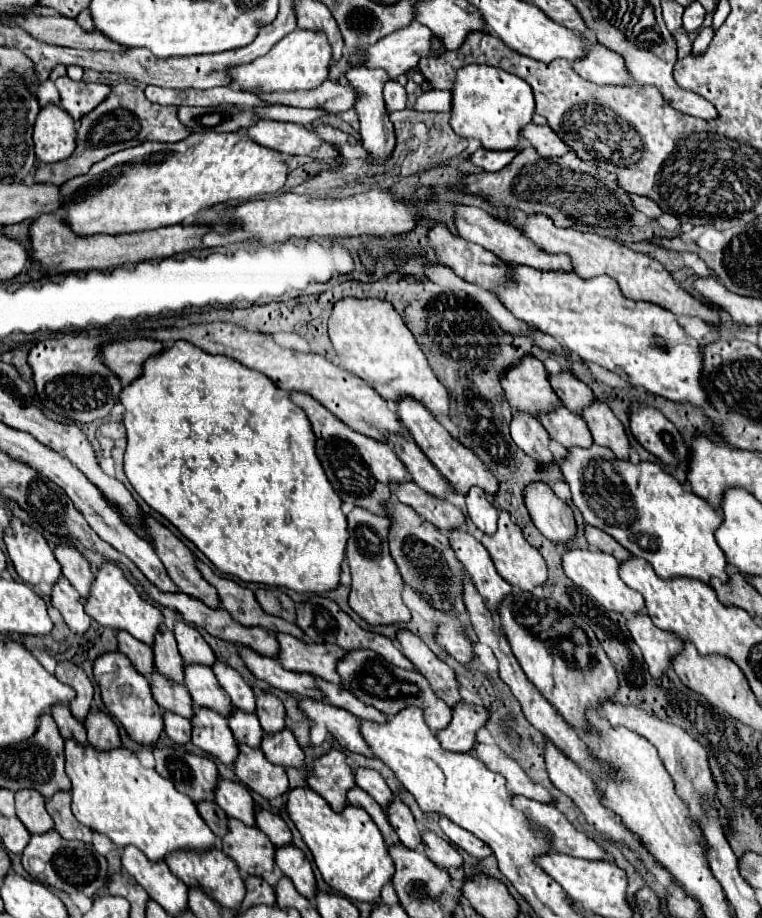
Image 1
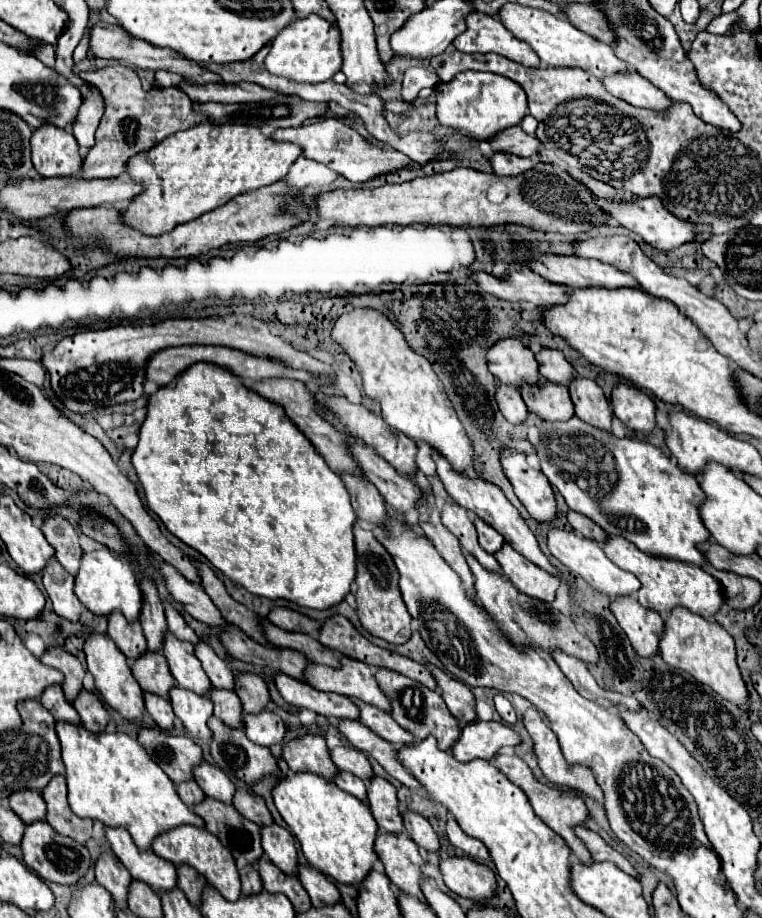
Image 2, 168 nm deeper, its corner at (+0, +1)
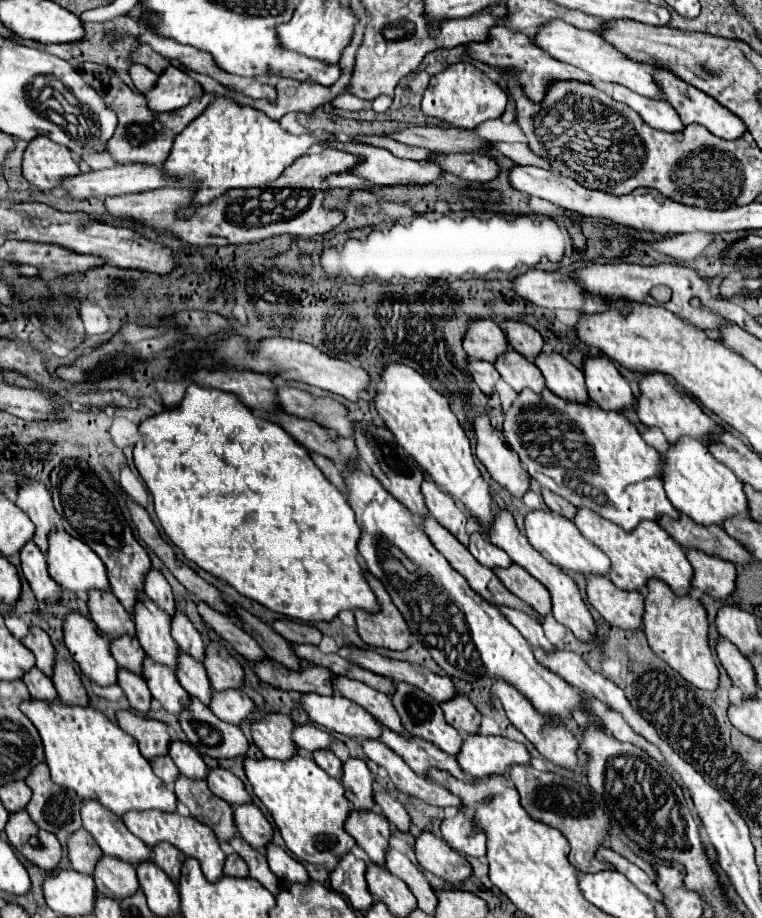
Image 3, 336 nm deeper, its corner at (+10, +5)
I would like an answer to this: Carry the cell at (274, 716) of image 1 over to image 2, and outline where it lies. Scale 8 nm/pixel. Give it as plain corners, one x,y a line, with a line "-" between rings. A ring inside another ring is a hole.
237,674
235,692
243,700
243,710
247,714
259,714
271,702
267,684
255,674

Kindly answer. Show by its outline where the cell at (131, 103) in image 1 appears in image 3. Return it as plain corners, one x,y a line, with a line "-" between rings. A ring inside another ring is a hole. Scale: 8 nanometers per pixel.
103,68
103,76
99,76
97,80
93,80
93,72
81,70
81,76
97,88
97,92
101,92
105,104
115,110
117,118
119,118
119,126
113,134
113,138
107,142
109,154
117,160
117,164
131,164
131,162
141,162
141,164
155,164
161,166
167,156
169,156
169,148
173,146
175,136
189,126
191,120
195,120
207,106
209,102
215,98
215,94
203,94
199,98
193,98
185,108
179,108
175,112
167,112
167,114
155,114
151,110
147,110
145,106
145,98
139,92
133,92
129,86
125,86
119,76
107,68

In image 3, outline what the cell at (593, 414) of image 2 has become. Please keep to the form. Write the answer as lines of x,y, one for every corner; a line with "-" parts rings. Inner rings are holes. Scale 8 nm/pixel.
539,352
533,364
541,370
545,376
545,386
555,392
557,396
565,400
579,400
587,402
587,390
585,390
585,376
579,368
575,368
569,360
565,360
559,352

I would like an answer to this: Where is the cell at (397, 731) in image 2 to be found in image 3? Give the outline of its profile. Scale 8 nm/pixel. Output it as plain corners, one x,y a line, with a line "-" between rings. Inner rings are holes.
383,728
381,742
387,744
393,752
397,752
411,766
411,770
423,778
425,778
425,768
437,766
437,768
445,768
445,772
457,776
459,780
471,780
469,776
465,776
465,772
461,772
461,766
457,764
455,756
441,752
435,744
429,744
427,740
405,738
401,734
391,732
389,728

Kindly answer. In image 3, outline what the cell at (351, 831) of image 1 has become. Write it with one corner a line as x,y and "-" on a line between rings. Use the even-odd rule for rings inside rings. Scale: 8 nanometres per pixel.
299,750
285,762
245,758
243,770
257,798
271,812
285,846
295,854
295,858
333,870
339,858
355,844
343,828
343,822
349,816
349,800
345,798
341,782
325,774
311,758
299,754

